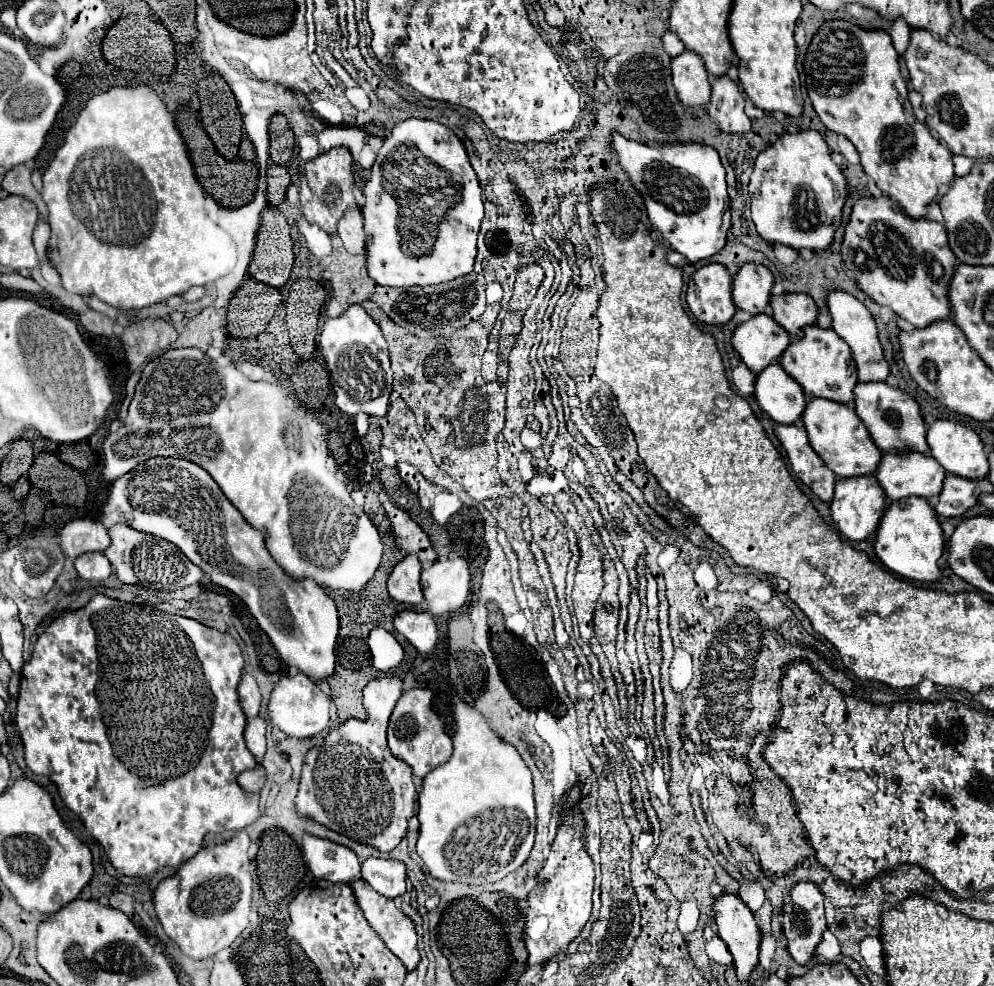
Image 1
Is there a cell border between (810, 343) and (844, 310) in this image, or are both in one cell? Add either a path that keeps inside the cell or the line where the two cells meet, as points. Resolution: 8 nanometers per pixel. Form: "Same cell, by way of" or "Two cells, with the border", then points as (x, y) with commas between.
Two cells, with the border (832, 328), (851, 347), (853, 360), (855, 361), (857, 367), (859, 382)

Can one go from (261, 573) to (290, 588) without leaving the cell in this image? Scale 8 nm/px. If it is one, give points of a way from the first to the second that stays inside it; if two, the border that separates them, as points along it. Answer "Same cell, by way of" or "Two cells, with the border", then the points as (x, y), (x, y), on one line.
Same cell, by way of (276, 582)

